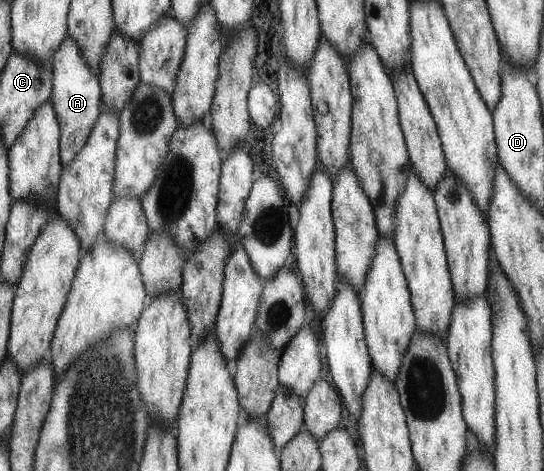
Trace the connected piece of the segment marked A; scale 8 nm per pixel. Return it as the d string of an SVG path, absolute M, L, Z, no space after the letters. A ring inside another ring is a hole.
M68 34L64 36L58 49L54 51L51 60L51 94L49 100L52 102L52 109L58 120L60 130L59 160L61 165L68 165L77 151L80 151L90 135L90 130L94 125L94 120L98 117L100 108L100 86L98 85L99 74L94 73L74 39L70 39Z

